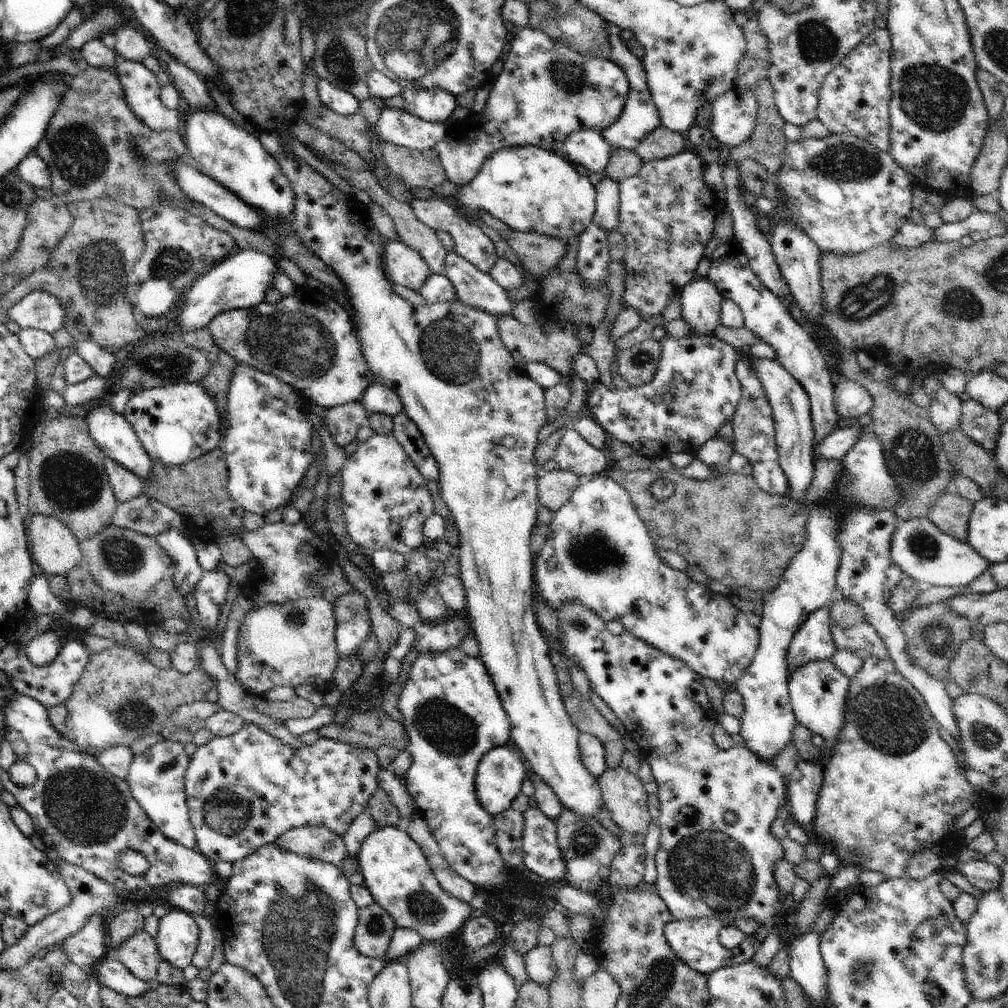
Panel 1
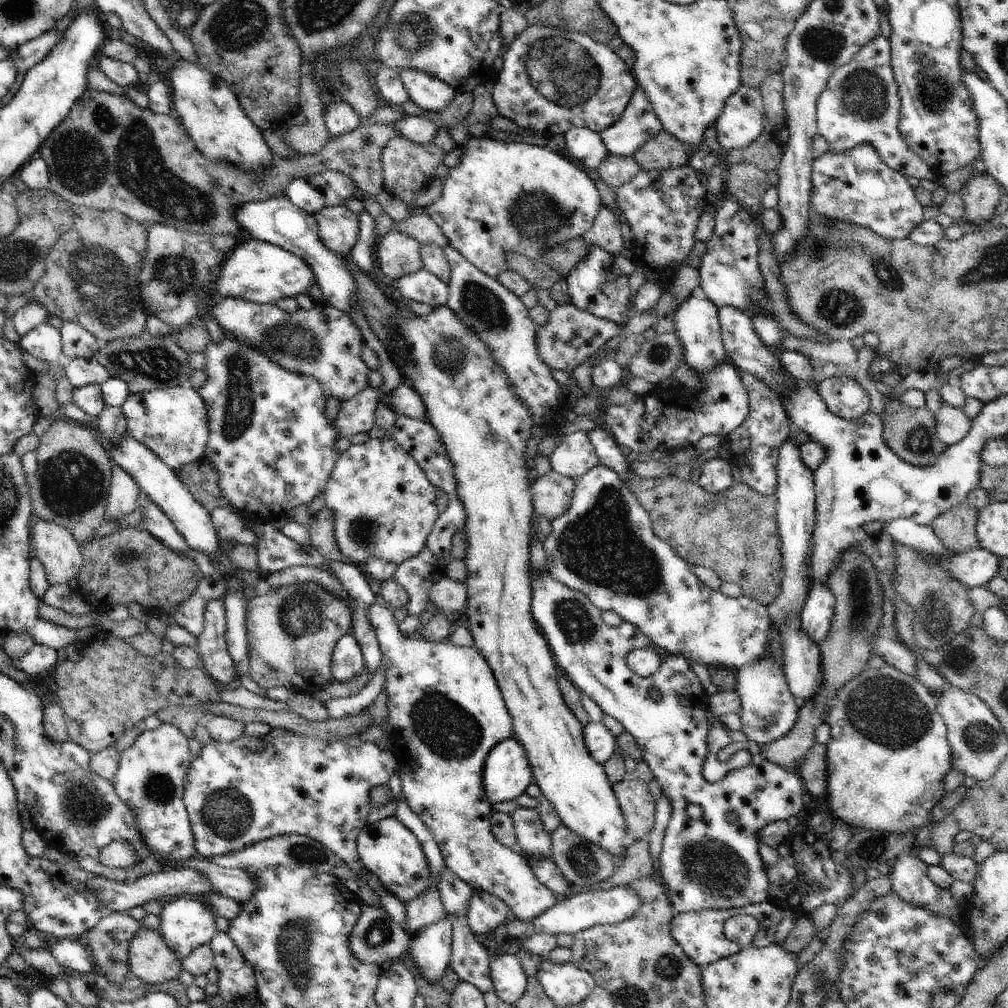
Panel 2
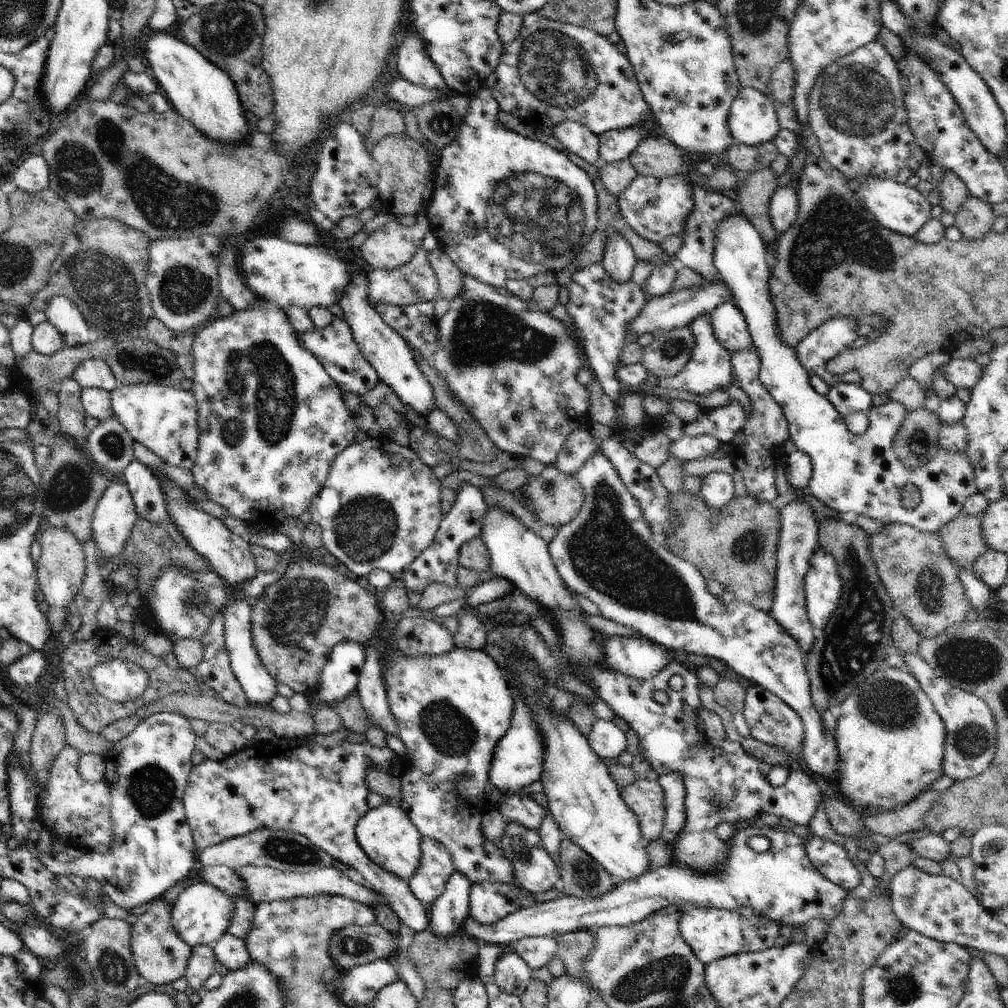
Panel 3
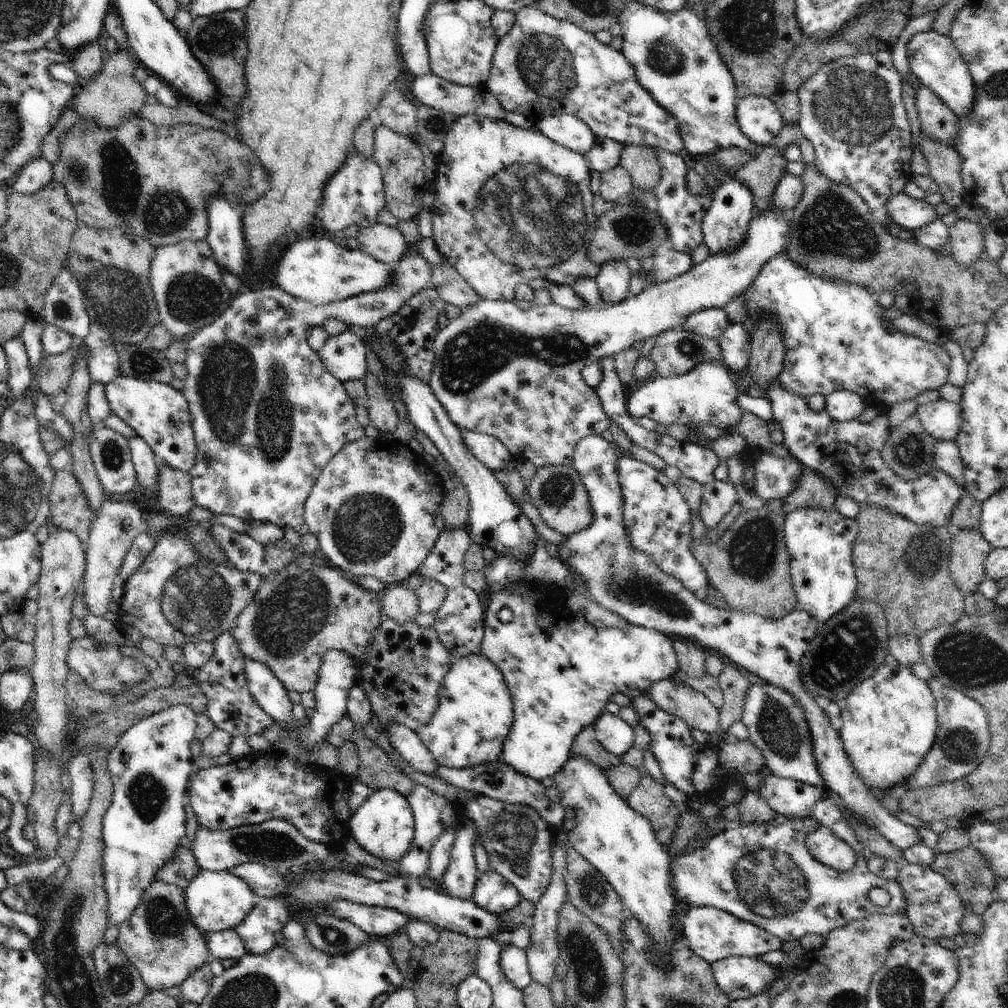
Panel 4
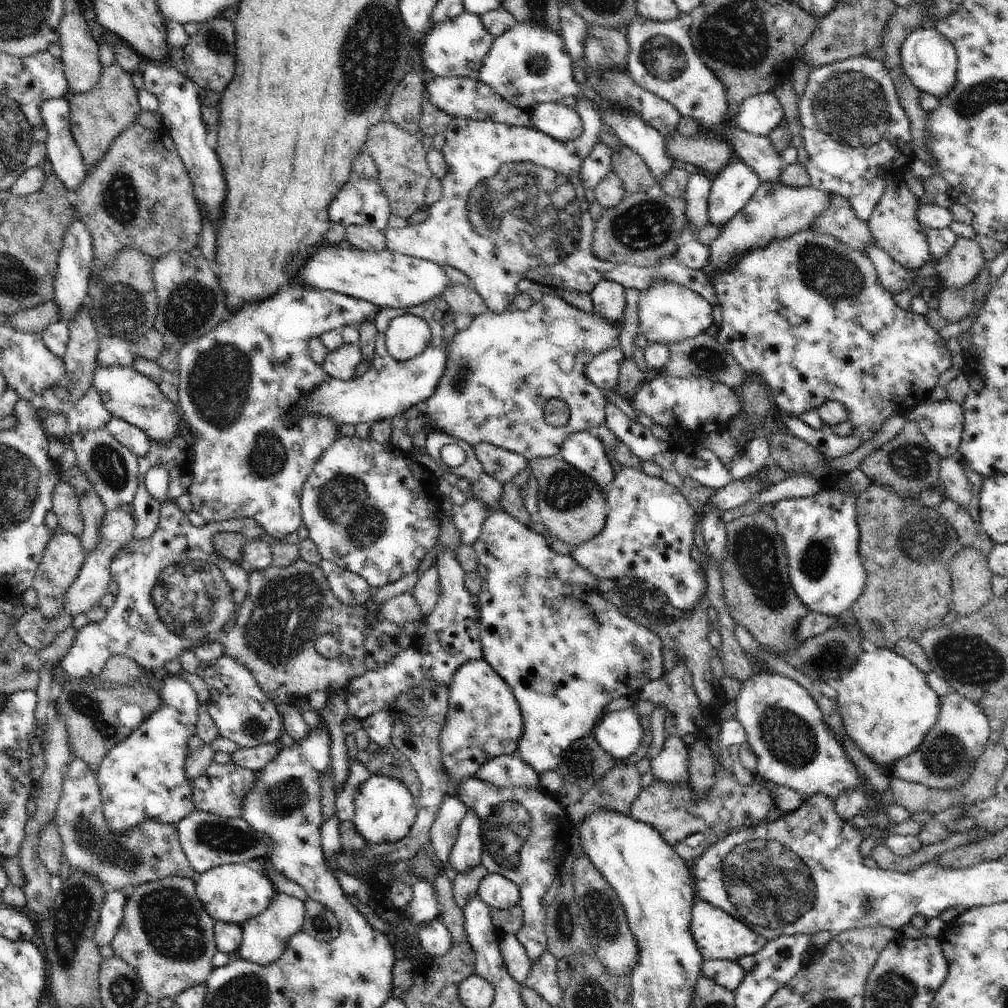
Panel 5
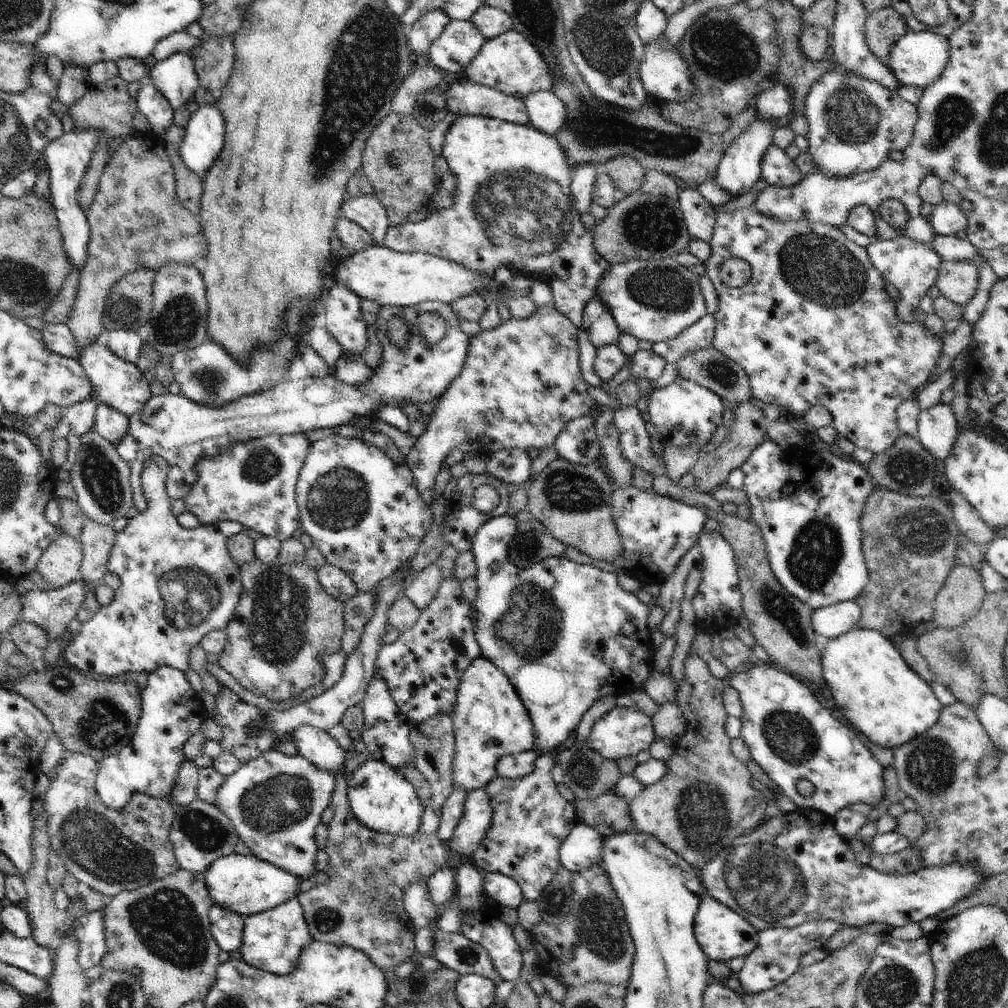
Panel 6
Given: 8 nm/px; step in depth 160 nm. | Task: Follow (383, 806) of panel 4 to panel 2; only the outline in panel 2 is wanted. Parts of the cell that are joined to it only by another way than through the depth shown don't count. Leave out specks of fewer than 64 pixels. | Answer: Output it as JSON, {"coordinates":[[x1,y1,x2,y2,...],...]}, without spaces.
{"coordinates":[[388,817,375,824,367,824,355,840,358,858,362,860,362,864,402,905,408,905,408,902,418,898,418,894,424,894,432,886,430,870,422,846,410,828,407,828,398,818]]}

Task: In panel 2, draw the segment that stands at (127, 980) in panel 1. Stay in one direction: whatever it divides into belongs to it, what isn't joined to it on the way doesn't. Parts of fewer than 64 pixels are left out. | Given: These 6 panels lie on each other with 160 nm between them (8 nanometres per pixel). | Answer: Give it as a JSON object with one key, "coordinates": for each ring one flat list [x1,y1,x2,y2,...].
{"coordinates":[[60,939,59,942,50,946,50,953,56,961,67,970,79,972,99,973,94,968,94,961,91,959,89,949,83,939]]}

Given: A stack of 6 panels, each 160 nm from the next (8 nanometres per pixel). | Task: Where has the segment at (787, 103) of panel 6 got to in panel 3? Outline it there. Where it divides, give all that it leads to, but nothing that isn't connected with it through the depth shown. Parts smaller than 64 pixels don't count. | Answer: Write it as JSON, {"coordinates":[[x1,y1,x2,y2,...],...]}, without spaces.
{"coordinates":[[746,87,736,95,728,115,733,143,754,146,773,140,781,129,777,110,770,98,759,90]]}

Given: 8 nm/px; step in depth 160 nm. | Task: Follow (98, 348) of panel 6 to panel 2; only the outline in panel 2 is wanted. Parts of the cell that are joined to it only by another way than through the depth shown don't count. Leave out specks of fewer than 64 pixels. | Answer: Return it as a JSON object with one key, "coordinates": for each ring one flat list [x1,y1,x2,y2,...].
{"coordinates":[[185,385,131,393,121,408,128,434,175,471,203,457,210,430,206,404,194,388]]}

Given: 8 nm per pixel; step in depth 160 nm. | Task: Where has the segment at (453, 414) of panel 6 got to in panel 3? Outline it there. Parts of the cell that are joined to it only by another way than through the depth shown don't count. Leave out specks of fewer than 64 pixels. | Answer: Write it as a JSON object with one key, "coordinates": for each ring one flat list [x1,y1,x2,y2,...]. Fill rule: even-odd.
{"coordinates":[[464,275,463,291,450,302,449,311,439,320,439,350,435,350,430,360,431,364,440,376,446,380,459,402,479,422,479,425,487,432,490,440,499,450,508,451,524,458,530,457,539,460,546,466,554,465,565,440,571,435,571,432,580,427,589,429,592,424,588,416,590,408,589,392,577,379,582,364,582,354,579,350,584,349,582,348,580,334,576,334,577,338,573,340,566,331,564,324,555,320,551,313,530,310,527,307,527,301,510,294,506,287,491,287,489,284,484,284,470,275],[721,280,720,283,704,283,699,289,682,289,675,293,668,292,661,297,654,297,647,301,642,312,629,325,627,334,630,331,640,336,645,332,655,334,688,327,697,316,700,316,702,313,711,313,717,306,726,302,724,300,725,298,728,299,729,292,729,287]]}

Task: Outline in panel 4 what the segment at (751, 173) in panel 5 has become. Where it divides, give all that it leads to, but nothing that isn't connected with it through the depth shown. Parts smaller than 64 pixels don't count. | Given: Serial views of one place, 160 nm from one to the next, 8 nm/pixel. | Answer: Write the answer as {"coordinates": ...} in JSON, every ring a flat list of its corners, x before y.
{"coordinates":[[736,178,723,183,712,194,713,203,701,222,706,255,729,253,739,248,747,238,755,206,750,189]]}

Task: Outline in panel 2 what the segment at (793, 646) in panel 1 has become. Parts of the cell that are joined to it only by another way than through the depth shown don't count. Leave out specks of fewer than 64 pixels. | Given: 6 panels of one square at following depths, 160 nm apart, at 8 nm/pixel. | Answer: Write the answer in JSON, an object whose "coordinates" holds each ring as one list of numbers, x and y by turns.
{"coordinates":[[814,582,810,586,806,604,800,612,800,623,806,636,818,645,830,632,835,604,834,594,827,584]]}

